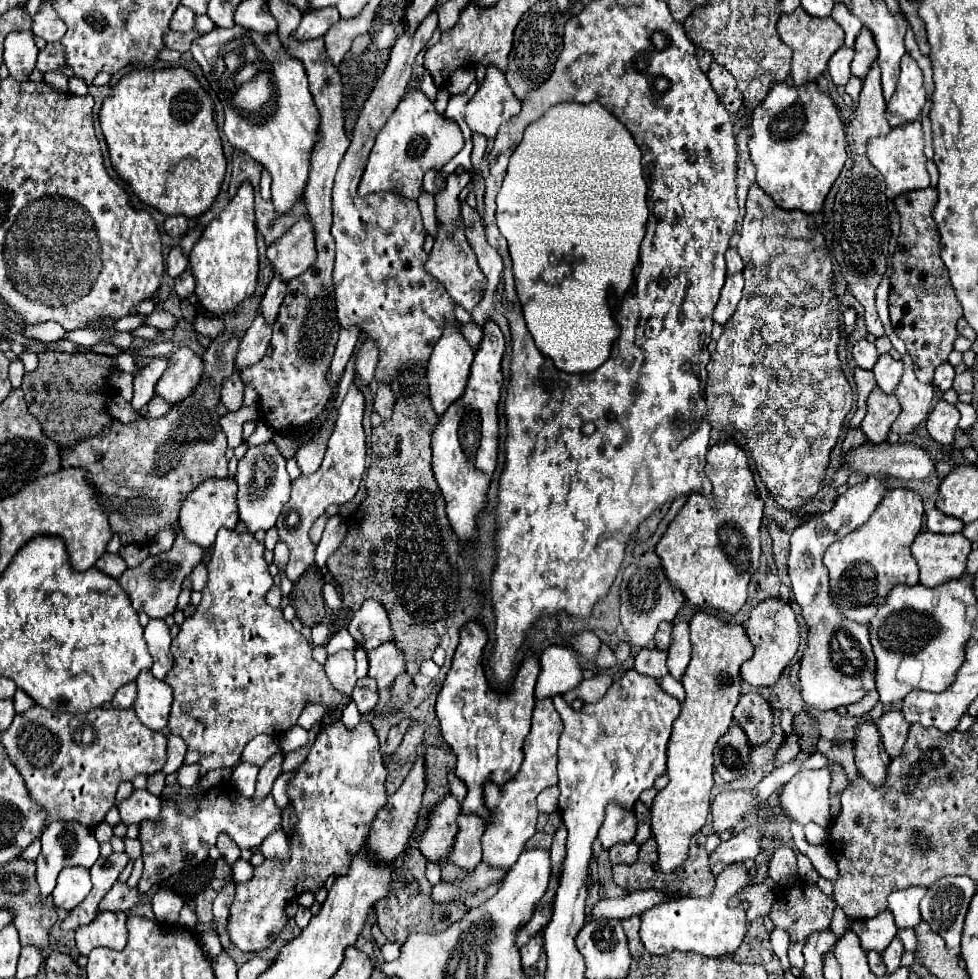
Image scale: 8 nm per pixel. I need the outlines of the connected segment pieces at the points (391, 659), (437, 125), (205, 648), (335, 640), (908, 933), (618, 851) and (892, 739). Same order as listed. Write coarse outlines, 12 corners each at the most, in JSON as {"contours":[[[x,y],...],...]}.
{"contours":[[[393,642],[369,650],[369,676],[389,688],[405,668]],[[411,90],[377,134],[359,196],[417,200],[423,176],[463,148]],[[221,528],[171,644],[167,728],[201,776],[283,736],[329,684],[265,602],[251,532]],[[347,628],[335,632],[329,640],[329,654],[357,648],[353,636]],[[913,928],[897,932],[905,944],[905,950],[915,954],[917,934]],[[637,842],[611,846],[611,864],[633,864],[637,860]],[[899,710],[879,720],[887,754],[895,758],[907,740],[909,722]]]}

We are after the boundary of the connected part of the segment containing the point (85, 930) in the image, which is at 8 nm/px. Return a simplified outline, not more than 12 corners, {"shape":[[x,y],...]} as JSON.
{"shape":[[99,912],[75,932],[77,948],[121,950],[127,944],[127,914]]}

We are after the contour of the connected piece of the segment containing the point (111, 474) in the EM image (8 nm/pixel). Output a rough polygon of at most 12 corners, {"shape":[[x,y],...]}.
{"shape":[[273,280],[223,316],[195,390],[157,420],[61,448],[121,544],[151,544],[207,478],[227,478],[223,378]]}

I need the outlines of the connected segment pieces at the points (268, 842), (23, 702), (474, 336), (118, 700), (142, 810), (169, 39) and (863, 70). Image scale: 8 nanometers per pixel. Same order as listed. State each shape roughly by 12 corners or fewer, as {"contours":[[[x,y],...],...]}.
{"contours":[[[279,828],[263,844],[265,858],[289,860],[289,838]],[[21,690],[15,692],[15,712],[25,712],[33,704]],[[475,322],[463,324],[461,334],[471,348],[479,348],[483,328]],[[137,684],[117,690],[113,708],[131,708],[137,698]],[[133,790],[119,804],[123,824],[161,822],[161,798]],[[167,32],[171,50],[187,52],[199,32]],[[869,28],[855,40],[851,74],[865,78],[877,58],[877,46]]]}

